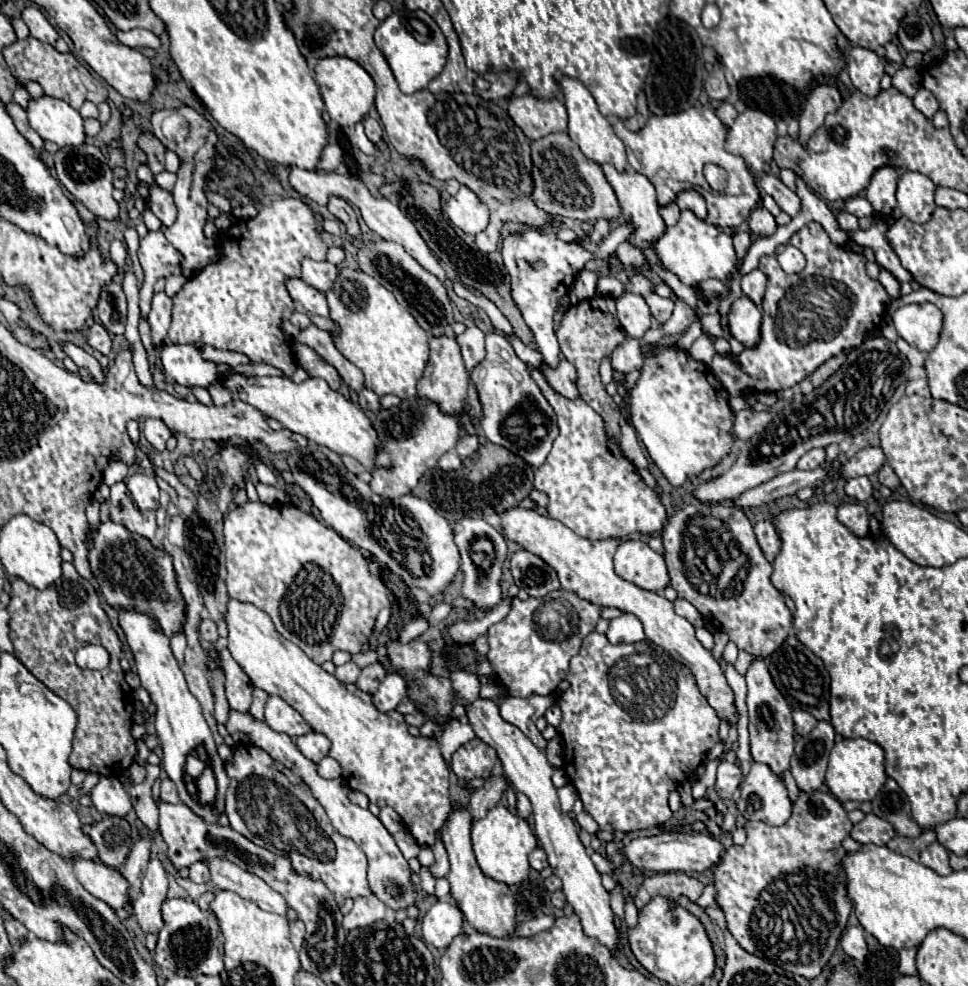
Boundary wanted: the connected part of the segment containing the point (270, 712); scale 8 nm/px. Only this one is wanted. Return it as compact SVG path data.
M278 695L268 697L266 703L266 711L264 711L266 723L270 729L278 731L278 733L286 733L292 739L300 737L300 735L308 735L312 729L310 725L302 719L302 715L292 709L284 699L280 699Z

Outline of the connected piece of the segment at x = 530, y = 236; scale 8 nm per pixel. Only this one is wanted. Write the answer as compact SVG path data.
M526 227L522 233L510 233L500 241L500 249L504 267L512 279L512 299L520 309L526 325L530 327L534 341L548 365L558 365L558 341L554 333L552 315L560 305L562 297L570 291L576 275L584 269L588 261L592 261L592 253L586 251L580 243L566 243L558 239L552 231L542 231L538 227Z

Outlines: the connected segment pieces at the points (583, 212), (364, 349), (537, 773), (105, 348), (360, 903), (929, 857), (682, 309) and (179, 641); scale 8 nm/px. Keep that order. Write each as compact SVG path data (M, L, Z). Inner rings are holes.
M550 133L542 139L530 141L532 149L532 201L542 211L550 215L580 219L580 221L596 221L596 219L616 219L620 215L620 205L616 203L616 195L606 181L602 167L588 159L576 143L566 133Z
M342 269L332 291L326 295L330 317L340 325L340 337L334 339L336 349L354 363L366 379L366 387L376 395L396 395L410 399L416 395L416 385L428 363L428 333L412 319L412 315L384 289L374 277Z
M460 669L460 671L452 673L450 679L452 679L456 695L470 701L470 707L466 711L468 711L468 719L470 719L470 725L474 727L476 737L480 737L482 741L486 741L488 745L492 745L496 749L496 753L502 761L502 767L504 767L504 775L510 779L510 783L520 793L524 793L532 801L534 833L536 833L538 841L542 843L542 849L548 855L548 863L550 863L554 875L562 879L564 895L566 895L568 903L574 907L574 911L578 913L578 917L582 921L582 927L584 927L584 933L590 935L590 937L596 937L602 945L606 945L614 953L618 935L616 935L616 927L614 927L614 921L612 921L614 913L610 909L608 891L602 887L600 873L596 871L592 859L588 857L586 847L578 839L578 829L576 829L572 817L562 813L562 809L560 809L556 787L550 781L556 767L548 763L546 755L540 749L536 749L532 745L532 741L518 727L502 721L502 717L498 713L498 703L478 697L480 681L478 681L476 675Z
M92 323L86 329L86 343L94 351L100 351L102 355L110 355L110 351L112 351L112 339L110 339L108 331L100 323Z
M368 895L368 897L360 897L354 901L352 911L344 917L344 929L352 931L352 929L360 929L360 927L368 927L380 919L385 919L389 924L396 922L397 911L386 909L384 903L380 903L376 899L376 895Z
M936 841L920 853L920 863L934 869L938 875L950 875L952 867L948 863L948 851Z
M676 299L674 305L676 307L674 307L674 313L672 313L670 321L666 321L662 325L664 333L668 333L668 335L678 335L678 333L686 331L690 327L692 319L694 319L694 309L688 303L684 303L682 299Z
M176 633L176 635L172 637L170 645L175 658L179 662L180 666L182 666L186 649L186 637L184 633Z

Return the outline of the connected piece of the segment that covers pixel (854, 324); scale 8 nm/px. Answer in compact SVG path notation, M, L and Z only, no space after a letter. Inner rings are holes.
M810 221L798 229L790 237L790 245L804 253L806 269L814 269L814 273L786 275L776 257L760 257L758 269L768 277L760 341L754 347L744 347L740 355L716 353L710 363L712 373L730 397L754 391L780 391L800 383L830 357L858 347L882 323L886 313L890 297L878 281L868 277L866 257L832 243L820 223Z

